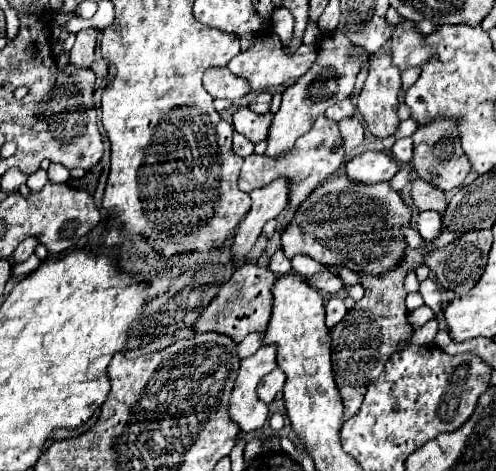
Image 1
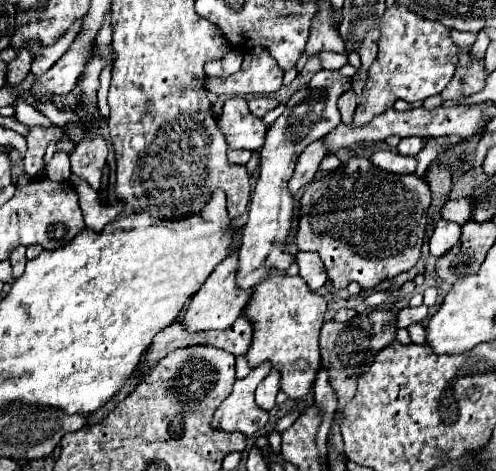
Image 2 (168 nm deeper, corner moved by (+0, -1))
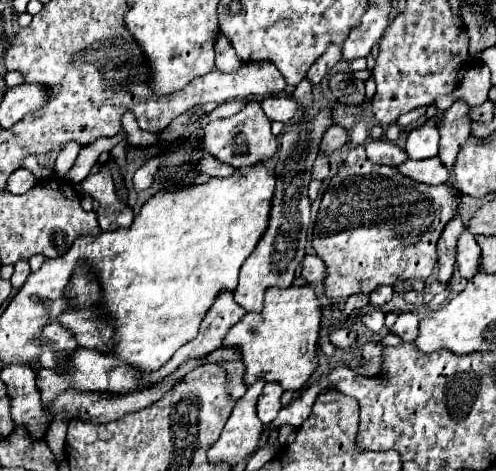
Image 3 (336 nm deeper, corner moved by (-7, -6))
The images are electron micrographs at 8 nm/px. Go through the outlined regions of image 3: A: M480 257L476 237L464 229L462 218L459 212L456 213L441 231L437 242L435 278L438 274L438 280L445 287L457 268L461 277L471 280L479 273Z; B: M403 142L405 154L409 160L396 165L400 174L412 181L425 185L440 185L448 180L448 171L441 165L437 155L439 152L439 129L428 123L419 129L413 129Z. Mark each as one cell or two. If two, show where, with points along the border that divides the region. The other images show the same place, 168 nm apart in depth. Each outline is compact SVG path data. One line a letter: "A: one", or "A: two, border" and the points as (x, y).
A: two, border (464, 230), (457, 237), (454, 246), (454, 265), (456, 267)
B: two, border (436, 156), (423, 159), (409, 159)

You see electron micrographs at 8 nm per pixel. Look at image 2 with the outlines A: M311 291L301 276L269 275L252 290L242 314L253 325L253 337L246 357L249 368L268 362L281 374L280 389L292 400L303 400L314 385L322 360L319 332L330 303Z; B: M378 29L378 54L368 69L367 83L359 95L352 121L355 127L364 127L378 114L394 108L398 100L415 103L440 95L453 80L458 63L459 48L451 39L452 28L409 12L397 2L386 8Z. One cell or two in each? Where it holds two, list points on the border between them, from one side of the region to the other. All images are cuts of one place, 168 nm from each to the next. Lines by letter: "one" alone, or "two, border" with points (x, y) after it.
A: one
B: one

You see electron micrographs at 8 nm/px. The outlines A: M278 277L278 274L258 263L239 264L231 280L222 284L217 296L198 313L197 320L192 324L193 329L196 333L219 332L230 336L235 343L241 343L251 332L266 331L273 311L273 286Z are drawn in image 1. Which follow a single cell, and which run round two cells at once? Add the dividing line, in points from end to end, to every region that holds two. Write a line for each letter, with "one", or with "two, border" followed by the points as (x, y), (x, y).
A: one

